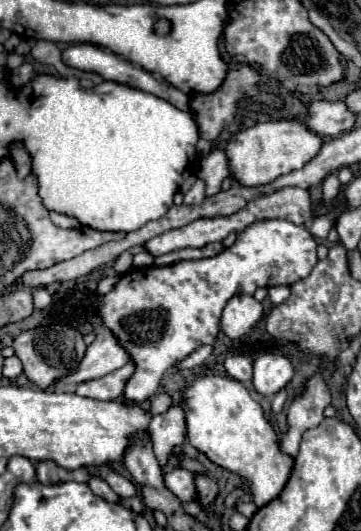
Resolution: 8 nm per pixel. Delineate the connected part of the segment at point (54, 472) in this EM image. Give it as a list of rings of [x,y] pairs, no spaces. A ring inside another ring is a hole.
[[[43,461],[37,463],[37,479],[43,485],[57,485],[57,483],[67,483],[67,481],[77,481],[77,483],[87,483],[89,471],[87,469],[77,469],[77,471],[67,471],[53,461]]]

